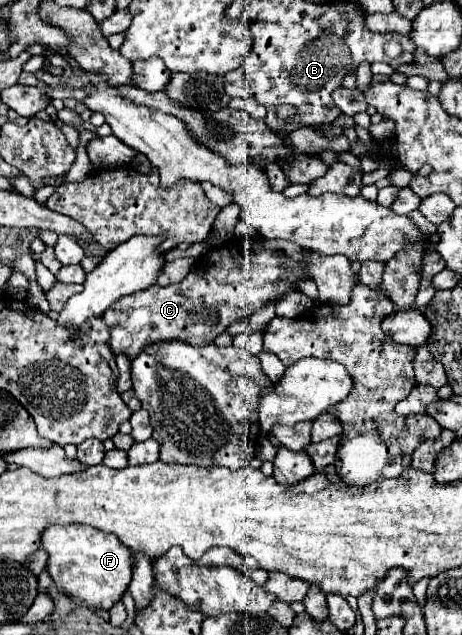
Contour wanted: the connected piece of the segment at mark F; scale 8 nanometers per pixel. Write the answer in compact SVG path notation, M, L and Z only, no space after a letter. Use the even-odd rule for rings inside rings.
M53 525L43 533L43 547L49 553L47 571L57 589L73 601L109 611L123 599L131 583L131 549L115 535L101 533L89 525Z

